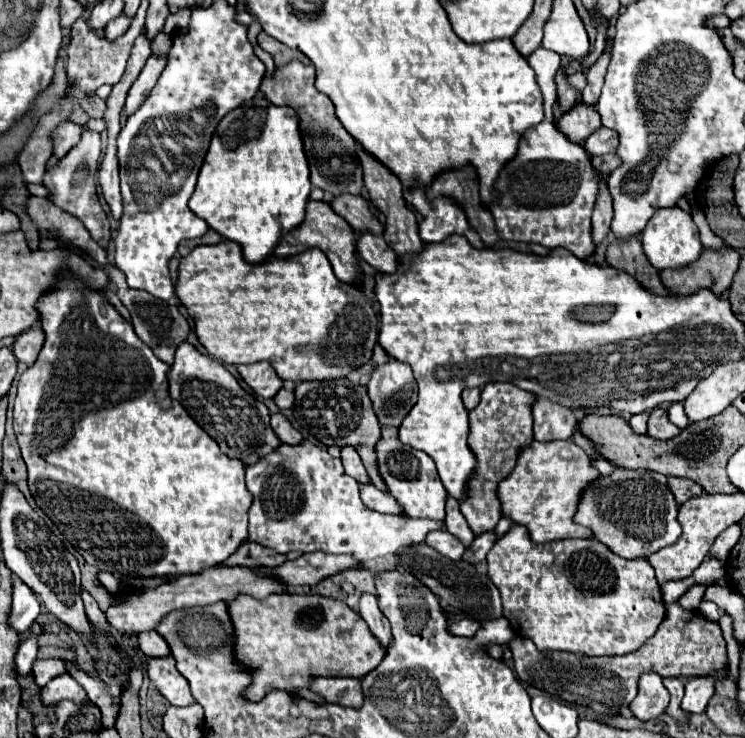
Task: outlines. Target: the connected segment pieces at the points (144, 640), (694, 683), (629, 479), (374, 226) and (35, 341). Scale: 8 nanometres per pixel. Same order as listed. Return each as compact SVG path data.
M148 630L148 632L140 632L136 634L138 640L138 648L142 650L144 656L168 656L170 648L166 646L166 640L156 634L156 630Z
M714 672L704 678L690 678L686 682L686 694L682 698L682 710L688 714L702 714L706 710L708 700L714 694L714 684L720 678L720 672Z
M614 468L608 476L600 474L594 482L590 482L582 490L582 496L580 496L578 506L576 506L574 522L590 528L592 536L598 542L606 544L614 554L618 554L622 558L648 558L656 550L674 544L678 540L678 536L682 534L680 524L676 520L676 514L678 514L678 506L676 506L676 500L672 496L670 488L660 484L658 480L654 480L652 472Z
M338 194L332 198L330 206L336 214L340 214L354 228L356 234L364 234L364 232L382 234L384 232L384 226L378 222L378 218L372 216L368 208L368 200L362 196Z
M32 326L32 328L28 328L26 332L22 332L22 334L14 340L12 352L14 352L16 360L20 360L20 362L24 362L26 366L30 366L30 364L36 360L42 342L44 342L42 330L36 328L36 326Z

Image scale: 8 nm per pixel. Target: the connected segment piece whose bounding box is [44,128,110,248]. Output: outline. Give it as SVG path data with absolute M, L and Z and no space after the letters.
M84 128L80 142L56 166L52 166L44 174L44 186L52 192L50 194L50 200L58 208L62 208L68 214L80 218L82 224L86 226L86 230L90 230L90 236L100 246L106 246L108 248L108 242L110 242L110 224L108 224L108 218L106 218L104 210L102 210L102 206L98 202L96 182L94 182L94 174L98 172L98 166L100 166L100 152L102 152L100 134Z

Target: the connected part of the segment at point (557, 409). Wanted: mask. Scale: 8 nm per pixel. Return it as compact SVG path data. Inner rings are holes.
M536 396L532 404L532 416L534 440L538 442L568 440L574 434L574 422L578 422L570 408L542 396Z

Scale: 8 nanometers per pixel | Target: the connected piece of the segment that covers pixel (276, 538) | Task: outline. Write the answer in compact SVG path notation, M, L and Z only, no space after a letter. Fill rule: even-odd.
M302 440L298 446L282 444L278 450L262 456L256 464L246 466L246 488L254 496L248 526L250 540L260 546L274 548L276 552L282 554L290 550L302 550L302 552L326 550L330 554L354 554L360 562L366 562L378 556L394 554L400 548L420 544L424 542L430 530L444 528L444 522L436 520L414 520L408 516L398 518L368 510L360 500L358 484L350 476L346 476L340 458L332 458L326 450L320 450L308 440Z

